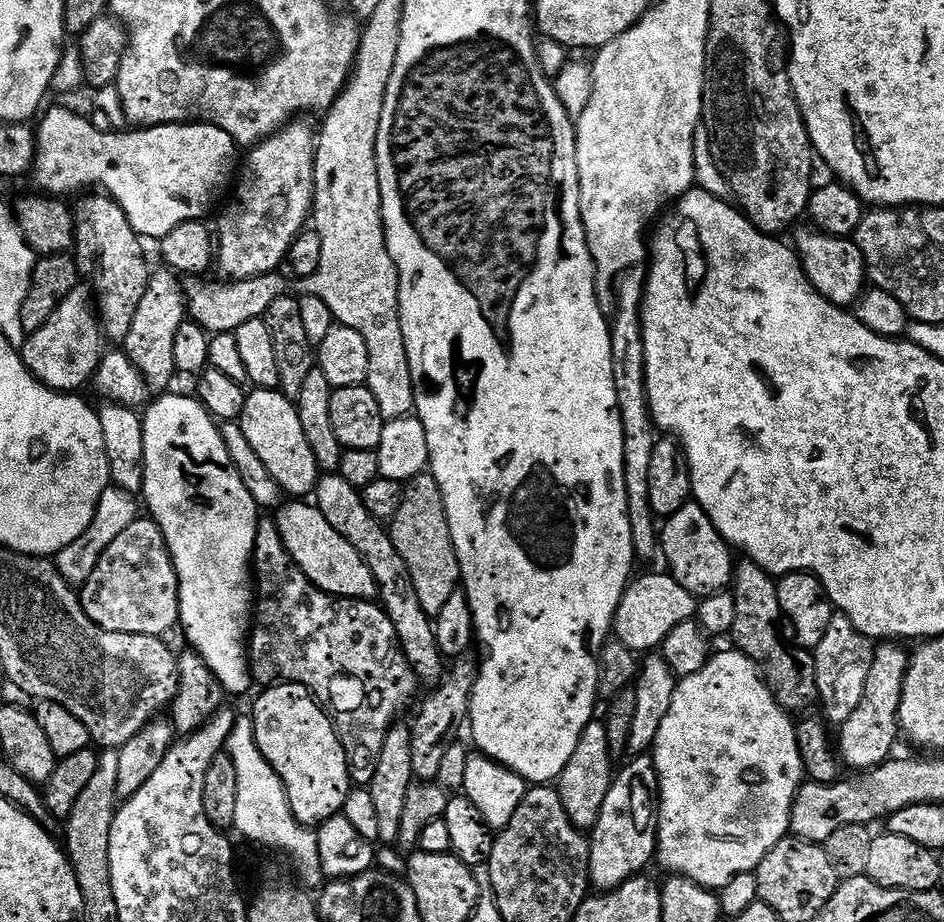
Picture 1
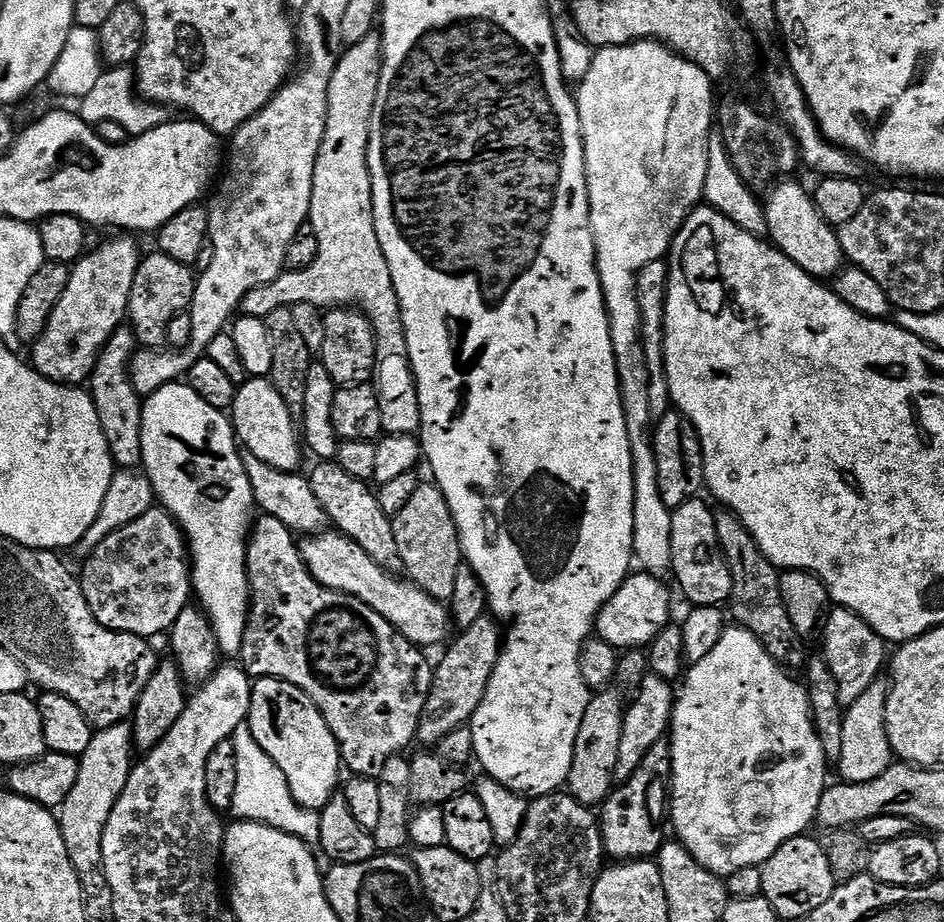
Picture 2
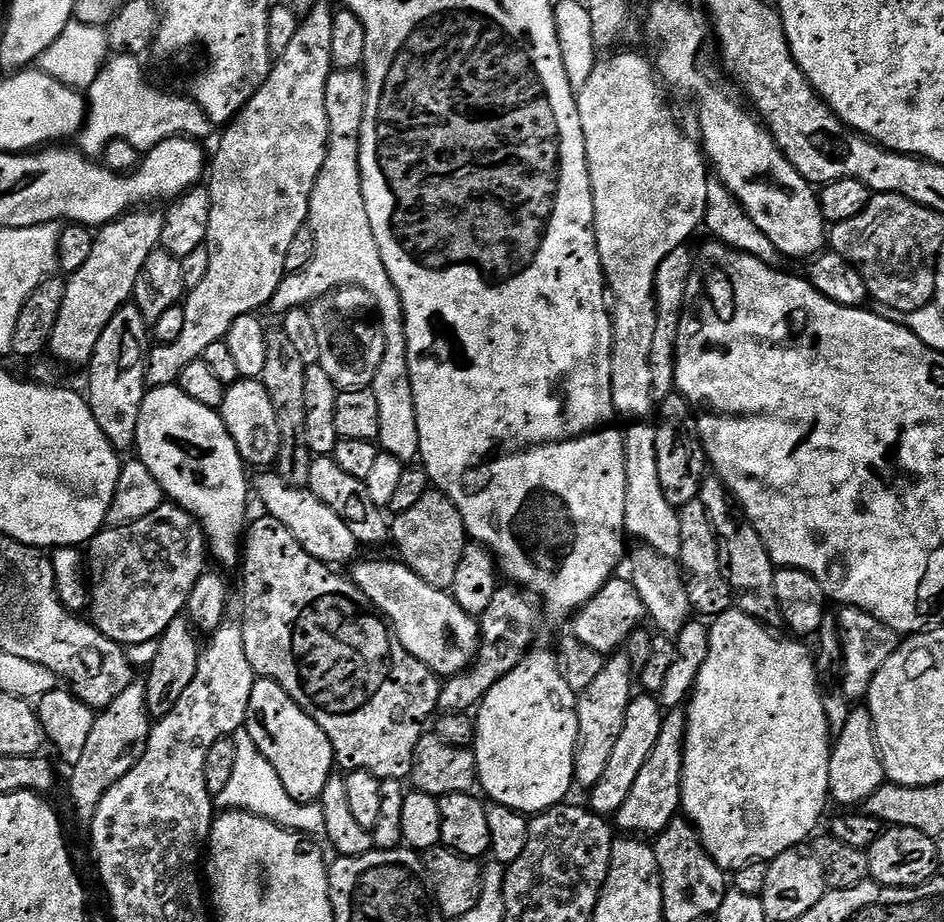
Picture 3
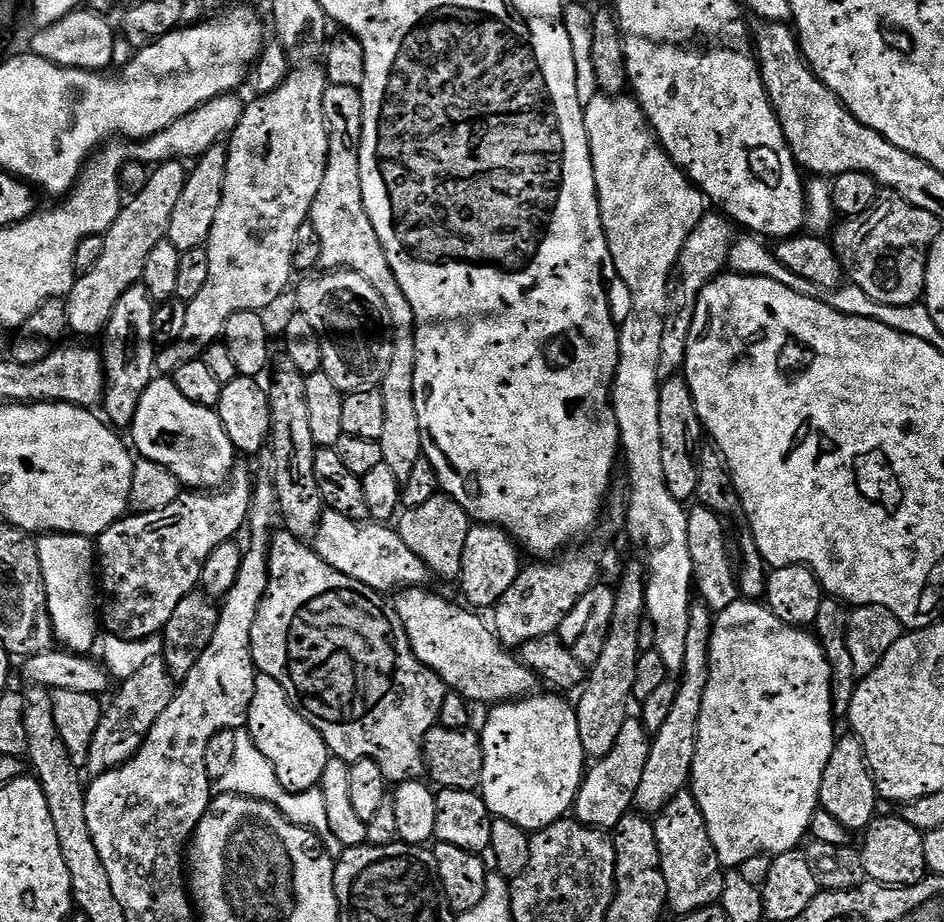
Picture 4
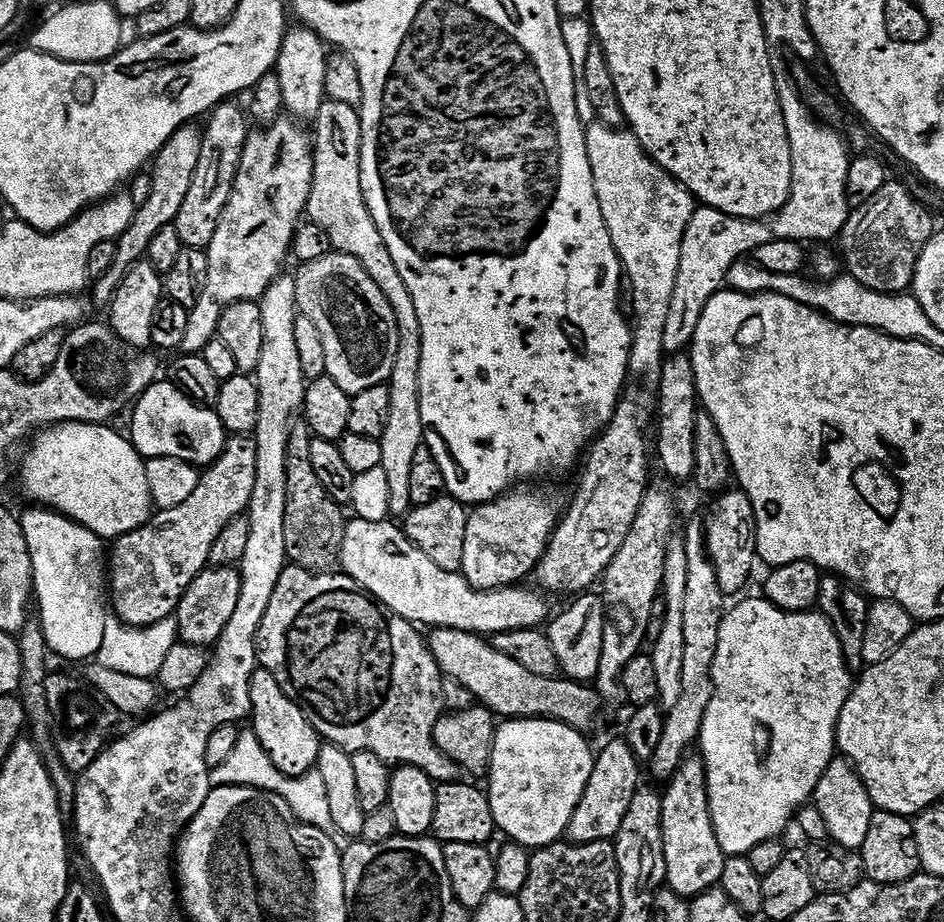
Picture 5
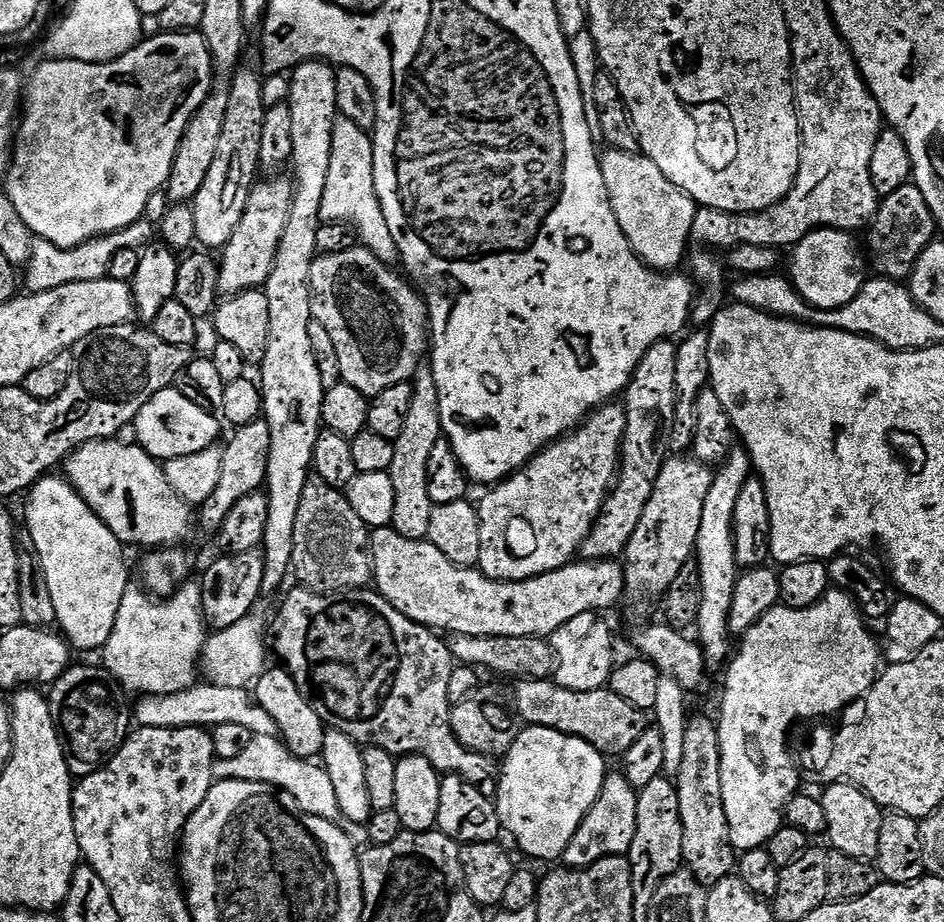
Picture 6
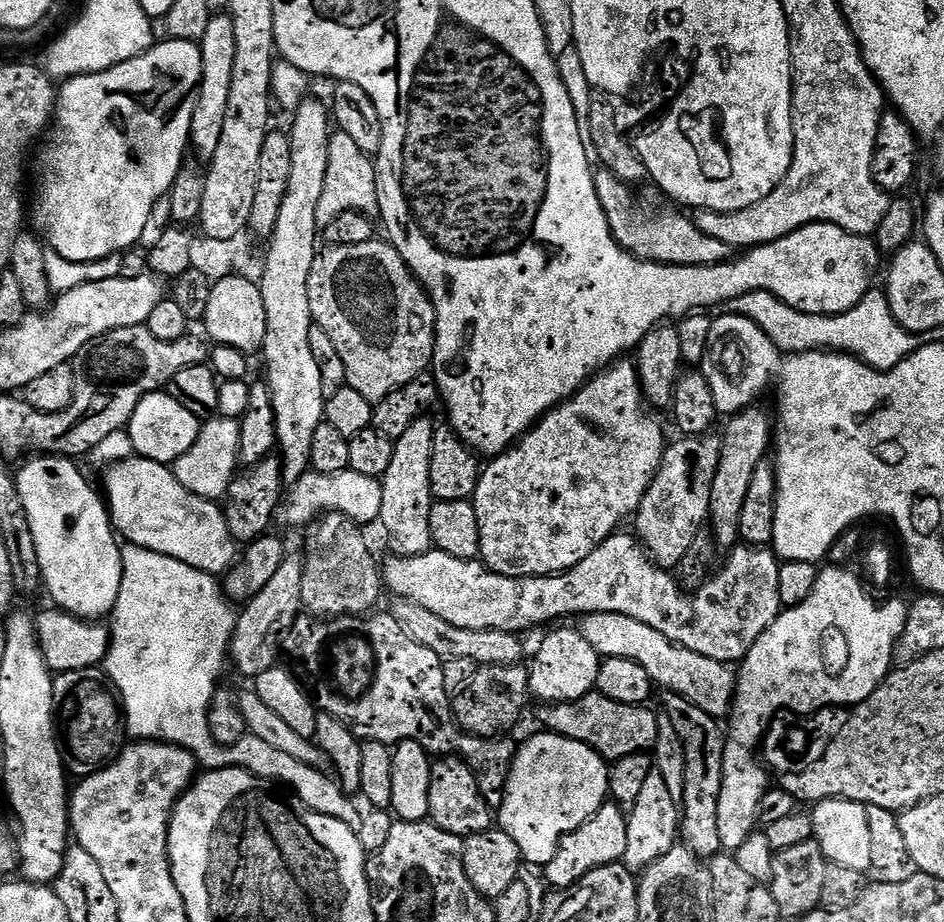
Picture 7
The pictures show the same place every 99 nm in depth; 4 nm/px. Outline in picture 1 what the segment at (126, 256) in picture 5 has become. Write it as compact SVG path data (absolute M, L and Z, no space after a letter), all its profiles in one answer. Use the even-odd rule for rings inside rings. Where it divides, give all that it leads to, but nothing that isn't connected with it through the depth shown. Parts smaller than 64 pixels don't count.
M77 286L70 294L66 294L54 314L50 314L50 322L46 322L42 330L31 333L24 341L24 365L36 379L55 392L75 393L87 380L89 383L95 377L96 368L100 365L102 329L94 311L93 297L89 289L83 287Z

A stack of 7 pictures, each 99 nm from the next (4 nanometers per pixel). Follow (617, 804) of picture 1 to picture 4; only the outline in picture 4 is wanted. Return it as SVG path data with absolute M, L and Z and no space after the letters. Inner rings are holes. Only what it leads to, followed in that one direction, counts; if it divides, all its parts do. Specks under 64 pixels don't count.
M702 602L693 603L690 610L690 627L686 637L686 662L683 672L679 673L674 707L666 717L662 730L652 736L650 758L646 758L646 770L642 774L642 782L636 791L635 811L640 814L658 814L677 794L689 787L694 766L694 754L698 742L698 722L702 718L702 698L706 698L706 682L710 682L710 642L712 641L712 625L714 613Z

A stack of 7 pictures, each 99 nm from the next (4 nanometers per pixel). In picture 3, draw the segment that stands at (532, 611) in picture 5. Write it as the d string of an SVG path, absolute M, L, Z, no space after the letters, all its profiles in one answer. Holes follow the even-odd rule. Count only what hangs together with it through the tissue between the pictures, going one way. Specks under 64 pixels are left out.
M264 470L261 472L264 473L257 480L255 477L254 480L255 499L256 496L260 499L260 504L264 507L261 509L267 515L278 518L278 522L282 522L282 526L286 526L286 530L290 530L290 534L294 534L294 538L298 538L298 542L302 546L302 550L306 550L306 554L318 558L329 566L341 566L340 564L344 563L347 565L357 559L358 545L354 534L350 534L346 522L342 522L342 518L338 518L338 514L334 514L334 510L330 510L330 506L326 506L326 502L318 499L308 491L307 487L290 486L275 471Z

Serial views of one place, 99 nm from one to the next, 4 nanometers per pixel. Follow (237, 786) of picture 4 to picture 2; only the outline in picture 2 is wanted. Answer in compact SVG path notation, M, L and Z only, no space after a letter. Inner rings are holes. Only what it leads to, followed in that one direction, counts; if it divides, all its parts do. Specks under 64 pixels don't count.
M247 726L239 728L231 741L238 766L238 788L234 790L231 815L237 821L252 820L255 824L268 824L271 828L290 834L309 846L320 842L320 812L309 808L299 808L290 794L286 774L274 766L274 762L254 742L254 734Z

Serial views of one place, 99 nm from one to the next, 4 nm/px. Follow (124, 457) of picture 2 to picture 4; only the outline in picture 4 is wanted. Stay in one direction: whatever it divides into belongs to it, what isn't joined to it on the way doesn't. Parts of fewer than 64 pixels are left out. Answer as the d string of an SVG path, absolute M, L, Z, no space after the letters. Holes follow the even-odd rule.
M143 283L133 286L118 298L114 314L102 333L102 355L104 358L104 399L103 415L107 423L117 430L131 429L138 402L144 391L149 388L156 372L156 353L158 345L154 342L154 301L144 289Z

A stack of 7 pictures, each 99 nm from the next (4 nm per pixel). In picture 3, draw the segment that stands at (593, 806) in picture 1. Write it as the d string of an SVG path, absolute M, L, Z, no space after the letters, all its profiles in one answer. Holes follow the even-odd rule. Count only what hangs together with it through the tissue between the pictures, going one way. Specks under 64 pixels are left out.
M612 654L605 659L602 674L590 690L579 693L576 701L578 710L578 742L574 758L575 783L591 790L602 778L610 758L614 755L614 746L618 734L622 734L622 722L626 722L626 706L630 706L634 695L634 669L627 654Z

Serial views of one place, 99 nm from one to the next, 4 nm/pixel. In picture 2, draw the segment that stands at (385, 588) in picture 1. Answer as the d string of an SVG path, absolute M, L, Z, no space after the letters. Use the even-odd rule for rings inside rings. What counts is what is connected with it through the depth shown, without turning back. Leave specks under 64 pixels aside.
M320 462L315 465L312 476L307 477L310 490L314 490L314 498L318 498L318 506L328 515L331 527L342 536L348 536L374 562L385 568L387 572L400 574L404 572L404 564L398 554L398 542L394 538L392 517L382 510L376 492L365 481L350 478L334 462Z

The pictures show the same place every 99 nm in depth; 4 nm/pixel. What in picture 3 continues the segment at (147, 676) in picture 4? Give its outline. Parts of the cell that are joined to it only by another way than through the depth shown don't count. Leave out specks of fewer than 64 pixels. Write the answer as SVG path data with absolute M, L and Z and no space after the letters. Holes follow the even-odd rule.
M133 682L130 686L126 686L126 690L110 707L103 709L97 715L94 730L90 730L90 738L82 750L82 759L71 765L72 781L68 784L68 796L72 799L72 808L76 811L77 818L84 822L92 821L106 790L110 790L114 782L126 778L126 774L130 774L130 770L138 766L142 754L146 754L148 737L152 735L153 721L148 715L144 687L145 685L140 682Z

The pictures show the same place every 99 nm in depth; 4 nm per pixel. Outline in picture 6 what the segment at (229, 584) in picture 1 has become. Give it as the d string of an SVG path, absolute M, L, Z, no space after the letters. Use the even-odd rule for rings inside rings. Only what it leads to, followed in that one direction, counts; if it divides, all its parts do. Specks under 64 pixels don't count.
M175 387L164 388L158 394L150 396L136 415L136 443L147 450L157 462L182 458L186 454L198 454L198 450L211 448L217 443L222 424L206 409L207 407L190 402L190 398L176 391Z

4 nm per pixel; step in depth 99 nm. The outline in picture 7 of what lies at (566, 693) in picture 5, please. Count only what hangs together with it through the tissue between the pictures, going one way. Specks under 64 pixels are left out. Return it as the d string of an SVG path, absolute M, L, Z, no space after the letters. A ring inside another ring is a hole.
M593 690L577 700L544 706L541 709L540 720L544 723L541 725L547 731L589 744L605 761L627 761L655 749L660 720L651 712L651 707L614 702L601 692Z

